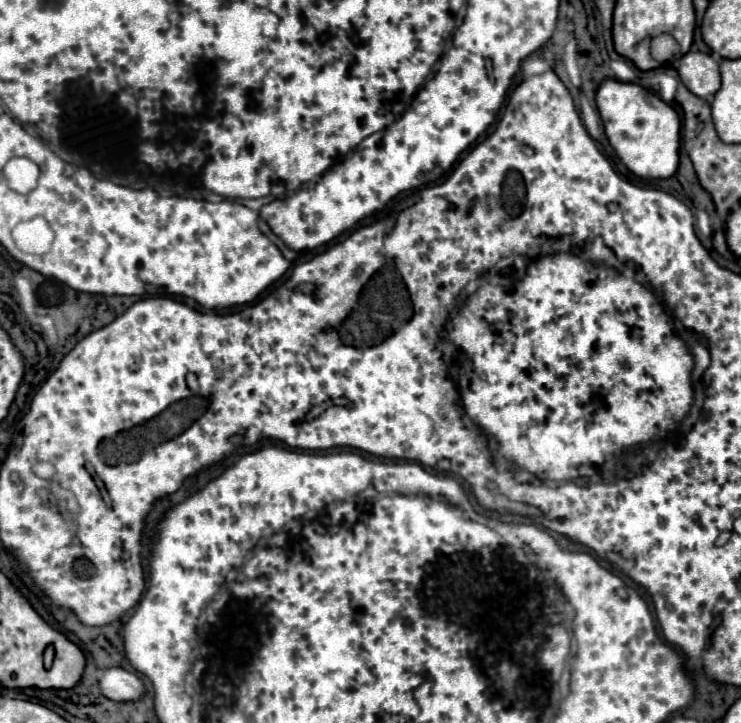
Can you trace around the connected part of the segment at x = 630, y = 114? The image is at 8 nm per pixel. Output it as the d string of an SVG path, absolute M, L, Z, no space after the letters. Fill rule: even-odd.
M604 79L596 89L596 105L610 145L634 175L648 179L666 179L676 173L680 149L680 119L668 103L636 83Z

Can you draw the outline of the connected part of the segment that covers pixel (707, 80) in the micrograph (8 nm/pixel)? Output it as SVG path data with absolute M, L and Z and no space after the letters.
M688 51L682 59L678 59L676 69L682 83L702 99L714 95L716 89L720 89L718 63L708 53Z

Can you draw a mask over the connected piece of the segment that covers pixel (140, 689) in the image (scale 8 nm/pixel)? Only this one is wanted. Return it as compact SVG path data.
M122 667L106 669L104 675L100 675L100 689L108 699L116 703L140 701L146 695L144 683L134 673Z

